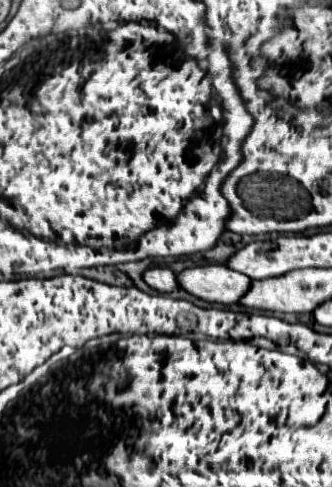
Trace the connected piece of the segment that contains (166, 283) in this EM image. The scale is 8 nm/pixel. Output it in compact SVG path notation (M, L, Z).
M150 268L144 272L144 280L150 288L158 292L174 292L178 290L178 278L170 268Z

